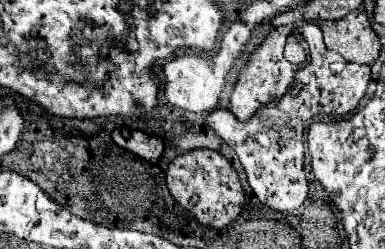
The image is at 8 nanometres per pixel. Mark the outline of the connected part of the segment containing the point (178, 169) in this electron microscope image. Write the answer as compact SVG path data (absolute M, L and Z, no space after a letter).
M195 149L185 155L179 155L169 163L167 169L167 187L173 199L195 217L199 225L205 227L225 227L233 223L245 205L245 191L237 177L233 165L217 151Z

